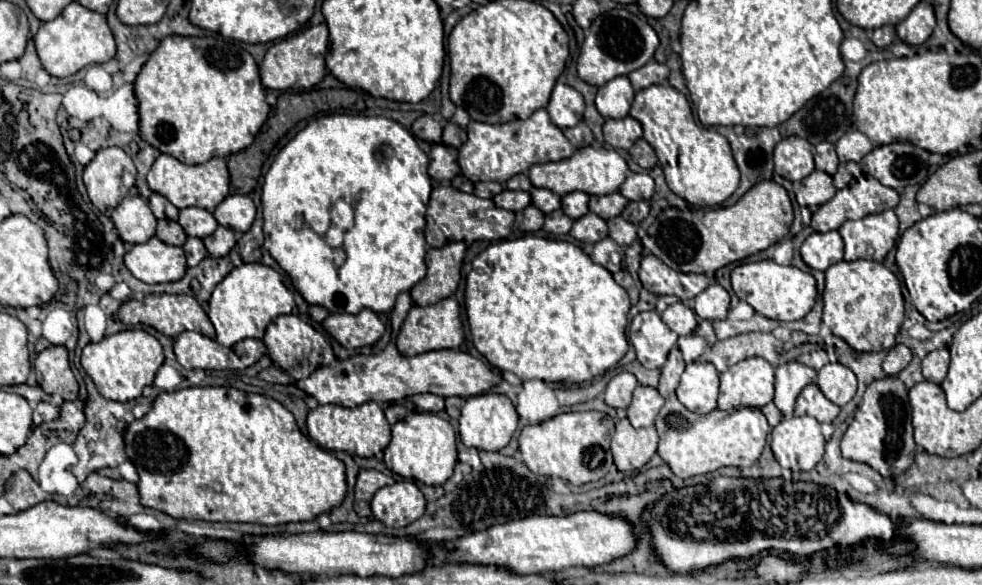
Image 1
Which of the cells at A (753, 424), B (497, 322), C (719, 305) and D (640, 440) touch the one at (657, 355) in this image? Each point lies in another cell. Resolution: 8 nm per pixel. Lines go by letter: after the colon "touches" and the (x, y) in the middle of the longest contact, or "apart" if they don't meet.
A: touches (667, 356)
B: touches (627, 335)
C: apart
D: apart

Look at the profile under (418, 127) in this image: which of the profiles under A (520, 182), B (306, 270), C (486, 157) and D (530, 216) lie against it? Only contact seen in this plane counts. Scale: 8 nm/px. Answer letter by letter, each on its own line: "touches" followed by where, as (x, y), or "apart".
A: apart
B: touches (412, 133)
C: apart
D: apart

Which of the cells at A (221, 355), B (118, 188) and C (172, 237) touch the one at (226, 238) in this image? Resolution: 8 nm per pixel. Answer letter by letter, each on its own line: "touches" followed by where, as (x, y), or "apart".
A: apart
B: apart
C: apart

